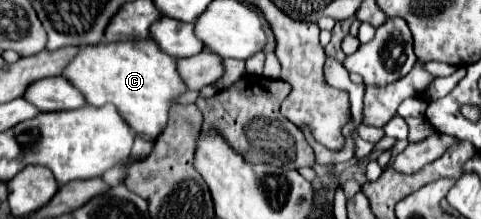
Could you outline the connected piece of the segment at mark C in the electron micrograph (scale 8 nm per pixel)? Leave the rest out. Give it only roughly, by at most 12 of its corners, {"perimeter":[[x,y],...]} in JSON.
{"perimeter":[[153,39],[81,47],[63,77],[153,139],[189,91]]}

